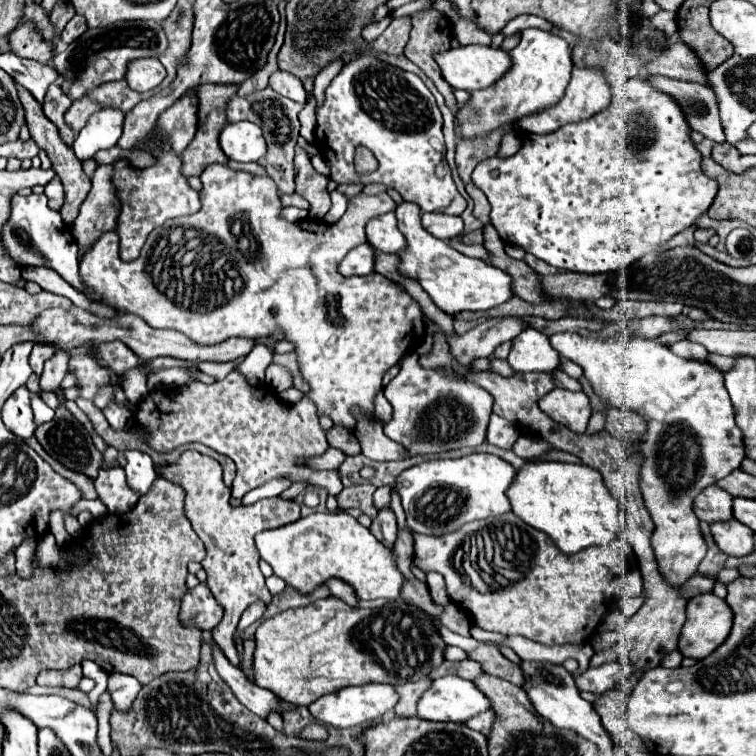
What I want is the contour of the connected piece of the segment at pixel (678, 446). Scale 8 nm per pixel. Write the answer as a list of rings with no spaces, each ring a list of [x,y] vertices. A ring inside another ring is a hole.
[[[556,333],[550,337],[550,345],[564,357],[572,359],[584,369],[584,375],[592,383],[594,391],[604,397],[612,407],[638,411],[648,421],[648,431],[638,437],[638,447],[646,461],[642,465],[640,491],[646,503],[646,509],[654,521],[652,547],[662,575],[672,585],[682,585],[690,579],[698,563],[704,559],[708,547],[700,531],[700,521],[692,511],[692,503],[702,489],[724,479],[730,471],[738,469],[744,459],[742,431],[734,423],[734,413],[730,397],[724,387],[724,375],[710,365],[708,361],[692,361],[674,355],[668,347],[658,345],[654,339],[584,339],[576,333]]]

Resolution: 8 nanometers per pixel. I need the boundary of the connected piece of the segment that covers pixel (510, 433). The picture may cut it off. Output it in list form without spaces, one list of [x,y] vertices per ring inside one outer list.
[[[496,413],[490,415],[490,425],[488,425],[488,437],[486,437],[486,439],[488,439],[492,445],[510,449],[510,447],[516,443],[518,437],[520,437],[518,429],[512,427],[506,419],[498,417]]]

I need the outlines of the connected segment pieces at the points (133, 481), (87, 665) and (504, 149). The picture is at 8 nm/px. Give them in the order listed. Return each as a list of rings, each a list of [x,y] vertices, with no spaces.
[[[126,451],[126,481],[130,485],[130,489],[134,489],[138,495],[146,495],[156,479],[156,471],[152,465],[152,459],[146,453],[140,451]]]
[[[82,661],[82,669],[84,669],[84,675],[94,679],[96,681],[96,687],[88,693],[90,697],[90,703],[92,703],[92,711],[96,713],[98,709],[98,701],[100,701],[100,695],[106,691],[106,681],[108,681],[108,675],[100,669],[100,665],[96,665],[94,661]]]
[[[506,133],[506,135],[502,137],[500,155],[502,155],[502,157],[508,157],[508,155],[514,155],[518,149],[520,149],[520,139],[516,137],[516,133]]]

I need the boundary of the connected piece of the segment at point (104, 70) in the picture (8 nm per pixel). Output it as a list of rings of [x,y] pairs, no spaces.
[[[118,21],[104,29],[88,29],[82,37],[72,41],[62,53],[52,59],[52,67],[58,73],[58,83],[70,99],[90,95],[94,87],[124,79],[132,61],[144,57],[160,57],[168,49],[168,39],[160,23],[156,21]]]

